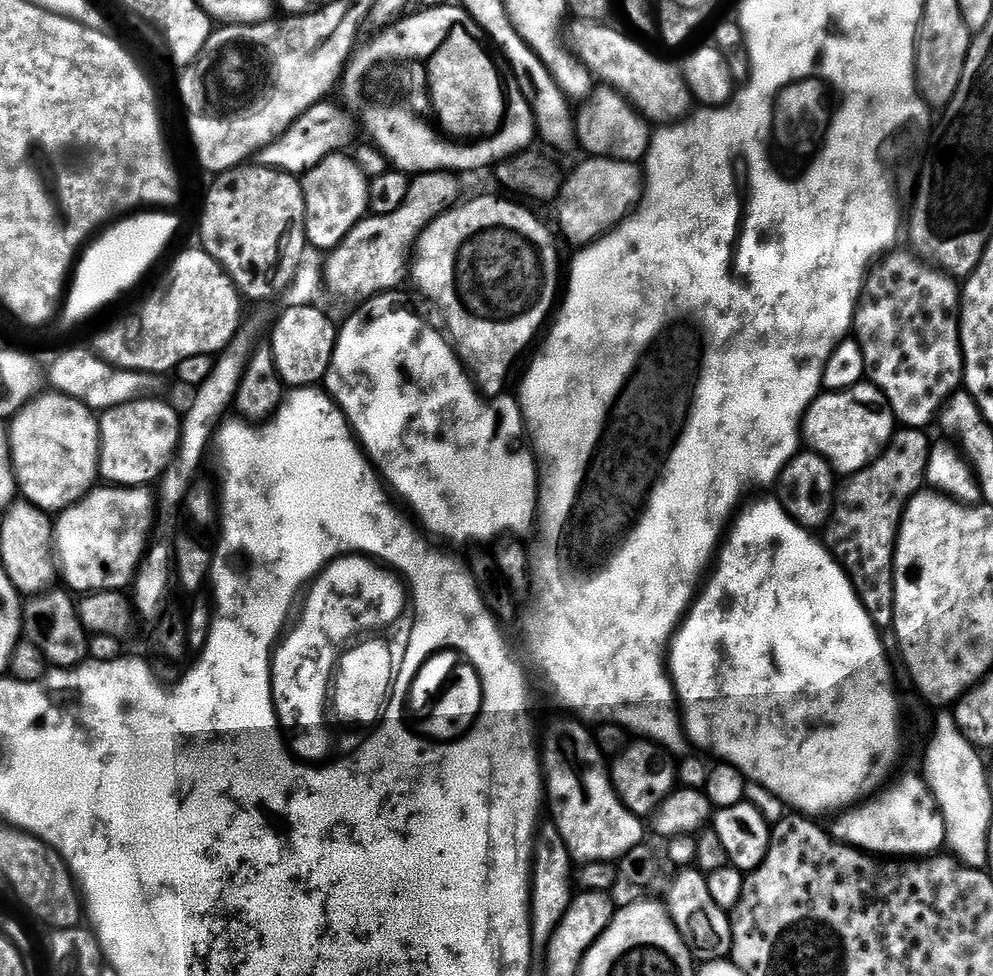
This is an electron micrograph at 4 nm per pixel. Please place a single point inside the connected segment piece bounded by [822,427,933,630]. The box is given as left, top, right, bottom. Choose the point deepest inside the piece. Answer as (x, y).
(862, 531)

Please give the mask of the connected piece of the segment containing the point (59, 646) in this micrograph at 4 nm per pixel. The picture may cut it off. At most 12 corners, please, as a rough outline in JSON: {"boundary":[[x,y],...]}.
{"boundary":[[63,587],[24,604],[23,639],[56,670],[89,659],[90,634]]}

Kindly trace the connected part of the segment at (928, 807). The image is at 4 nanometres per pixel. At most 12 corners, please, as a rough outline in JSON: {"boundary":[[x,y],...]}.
{"boundary":[[908,780],[837,815],[831,835],[882,858],[946,844],[932,792]]}

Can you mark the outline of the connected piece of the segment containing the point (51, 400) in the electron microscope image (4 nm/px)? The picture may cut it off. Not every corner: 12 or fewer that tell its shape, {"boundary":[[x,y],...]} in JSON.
{"boundary":[[55,390],[10,420],[23,499],[49,514],[100,476],[100,422]]}

